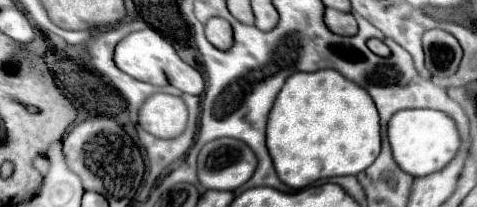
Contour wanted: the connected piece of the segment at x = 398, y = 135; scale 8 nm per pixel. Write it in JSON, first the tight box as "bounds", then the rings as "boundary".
{"bounds":[387,109,461,177],"boundary":[[[405,109],[395,113],[389,121],[387,135],[397,165],[413,177],[425,177],[429,173],[441,171],[461,147],[461,137],[455,121],[447,113],[435,109]]]}

